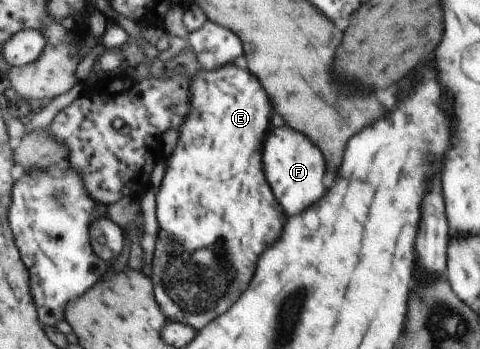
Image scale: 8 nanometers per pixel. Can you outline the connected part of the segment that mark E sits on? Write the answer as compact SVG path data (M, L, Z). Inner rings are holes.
M233 64L225 65L214 71L201 69L199 74L193 77L190 101L191 110L188 119L180 128L179 146L176 145L171 154L171 158L167 164L167 171L165 172L158 195L156 196L160 231L153 261L153 270L149 272L149 275L154 282L154 291L159 306L163 306L163 312L165 312L166 317L173 322L185 323L186 325L192 326L199 332L201 329L205 329L205 326L209 322L213 322L215 318L219 318L221 314L225 314L241 298L241 294L249 288L261 254L281 238L281 234L285 230L285 224L287 224L287 214L285 214L283 206L277 202L277 198L273 196L273 190L271 190L271 186L269 186L269 182L265 178L265 172L263 172L263 160L261 160L261 156L263 156L263 148L266 144L265 136L272 129L269 120L271 120L271 114L273 114L273 104L271 104L271 100L269 100L269 96L265 92L265 88L261 86L261 82L251 72L241 70L241 68L237 68ZM209 252L211 252L211 256L207 256L207 264L217 260L217 266L201 266L201 262L193 260L193 256L197 256L197 254L209 254Z

